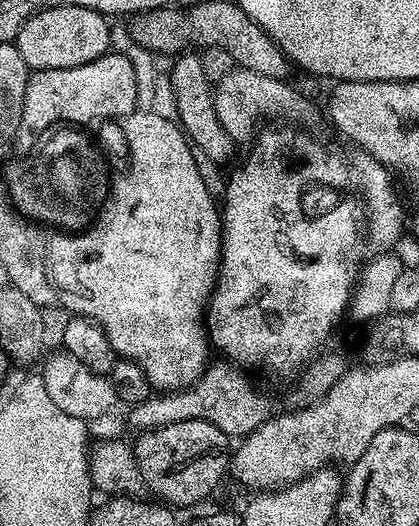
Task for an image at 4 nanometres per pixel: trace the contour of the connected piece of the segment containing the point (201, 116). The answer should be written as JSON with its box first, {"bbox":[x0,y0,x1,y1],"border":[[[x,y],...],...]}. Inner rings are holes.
{"bbox":[169,54,237,163],"border":[[[198,54],[182,55],[174,60],[176,63],[172,71],[169,71],[178,109],[178,122],[192,146],[203,153],[206,162],[225,163],[237,145],[235,140],[229,137],[229,133],[226,133],[220,118],[217,117],[214,86],[205,73],[202,58]]]}

